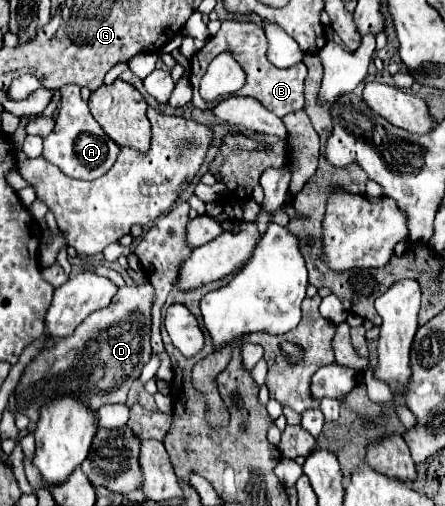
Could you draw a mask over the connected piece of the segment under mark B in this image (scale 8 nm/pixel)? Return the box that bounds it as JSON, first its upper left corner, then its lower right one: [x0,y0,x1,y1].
[189,20,307,118]

